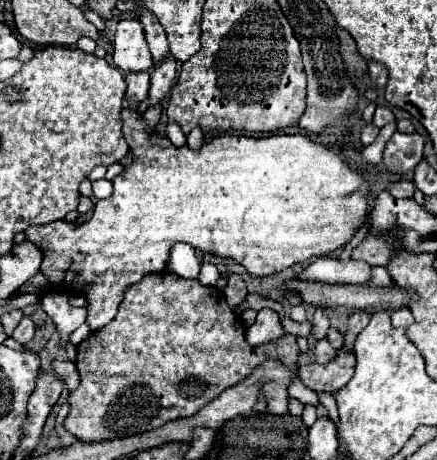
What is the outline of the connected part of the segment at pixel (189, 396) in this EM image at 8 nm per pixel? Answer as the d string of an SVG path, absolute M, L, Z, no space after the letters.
M167 271L149 273L145 279L125 289L115 319L77 345L75 365L81 383L69 393L71 411L63 425L83 443L139 435L157 429L167 421L191 417L223 389L245 379L265 359L277 359L283 365L289 365L295 373L297 357L299 347L293 335L283 335L277 341L263 343L255 351L255 347L245 341L245 323L241 327L241 317L227 305L221 289L205 287L197 279L181 279Z

